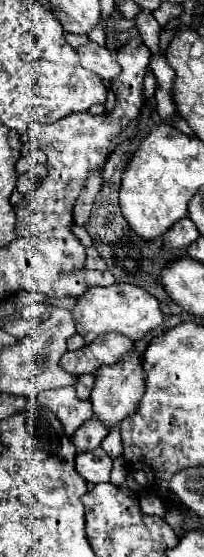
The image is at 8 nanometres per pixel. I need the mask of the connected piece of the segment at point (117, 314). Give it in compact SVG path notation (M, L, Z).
M113 284L109 288L99 286L93 290L87 290L83 296L79 296L73 308L73 316L77 322L77 332L85 338L87 344L91 344L93 340L109 332L123 334L133 342L137 342L145 334L149 334L151 330L163 324L163 314L157 298L139 286L125 286L125 284Z

